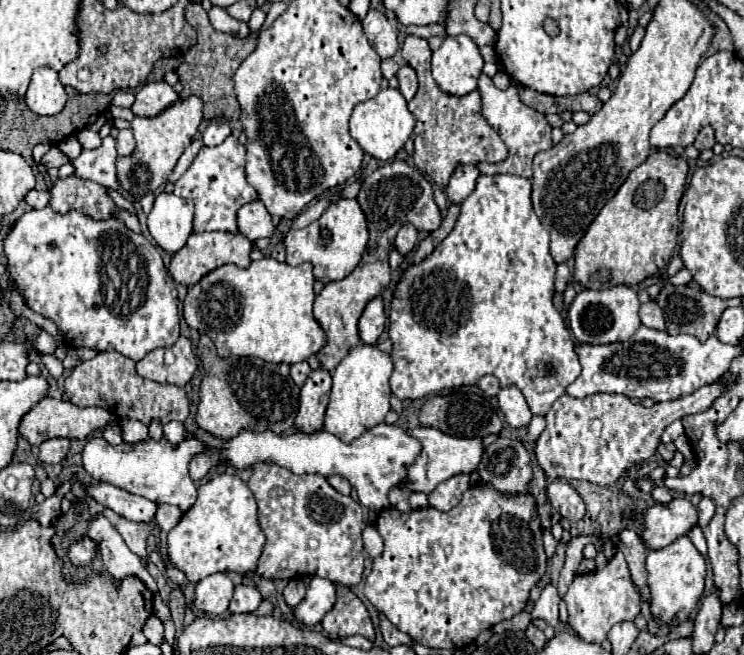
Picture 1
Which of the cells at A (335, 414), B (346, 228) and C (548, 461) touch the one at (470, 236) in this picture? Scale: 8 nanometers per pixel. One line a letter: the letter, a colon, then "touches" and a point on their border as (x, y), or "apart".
A: touches (392, 372)
B: apart
C: touches (554, 402)

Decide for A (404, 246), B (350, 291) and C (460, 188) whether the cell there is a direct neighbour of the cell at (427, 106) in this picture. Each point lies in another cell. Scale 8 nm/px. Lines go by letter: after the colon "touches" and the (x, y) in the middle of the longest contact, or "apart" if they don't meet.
A: apart
B: touches (424, 174)
C: touches (454, 171)

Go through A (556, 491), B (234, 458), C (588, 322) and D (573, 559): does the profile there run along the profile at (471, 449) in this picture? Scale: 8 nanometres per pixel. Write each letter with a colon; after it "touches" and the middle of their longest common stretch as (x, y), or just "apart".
A: apart
B: touches (416, 457)
C: apart
D: apart

